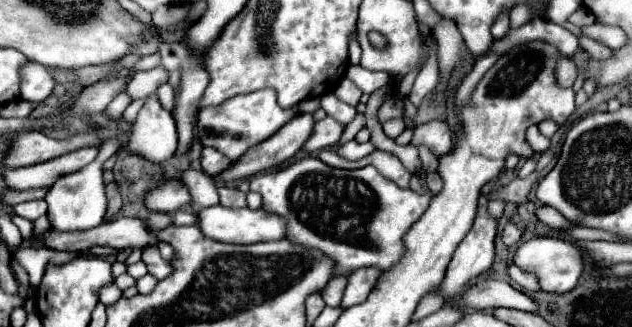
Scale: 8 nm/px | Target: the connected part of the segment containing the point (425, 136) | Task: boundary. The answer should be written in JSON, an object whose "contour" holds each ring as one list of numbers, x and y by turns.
{"contour":[[433,120,427,124,421,124,417,128,417,134,413,134,411,144,425,144,435,150,437,156,443,156,451,150,451,130,445,120]]}

